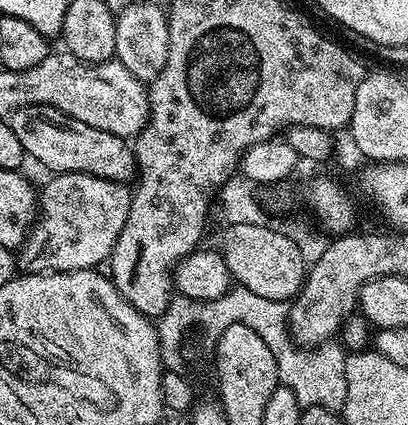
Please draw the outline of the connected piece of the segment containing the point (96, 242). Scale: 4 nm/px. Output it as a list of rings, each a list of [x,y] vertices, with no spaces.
[[[57,173],[49,178],[44,190],[41,188],[38,193],[43,216],[31,226],[16,253],[17,266],[24,273],[96,269],[99,261],[107,262],[112,256],[112,248],[130,211],[132,189],[119,181],[107,181],[89,173]]]

